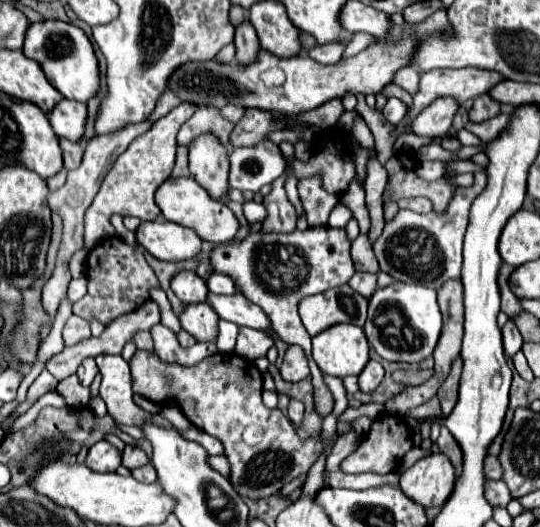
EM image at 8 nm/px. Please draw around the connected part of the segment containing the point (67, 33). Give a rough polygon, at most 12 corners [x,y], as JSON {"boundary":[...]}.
{"boundary":[[71,22],[31,24],[23,54],[69,100],[99,92],[99,62]]}

